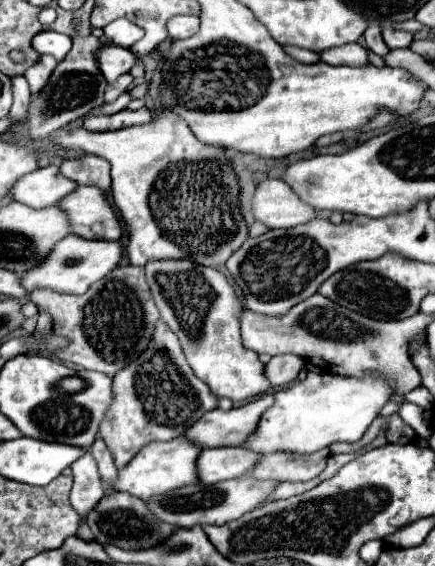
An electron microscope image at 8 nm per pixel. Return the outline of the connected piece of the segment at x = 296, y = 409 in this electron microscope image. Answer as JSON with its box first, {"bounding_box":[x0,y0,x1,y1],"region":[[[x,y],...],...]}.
{"bounding_box":[242,373,392,455],"region":[[[308,373],[304,381],[298,381],[288,389],[276,393],[274,405],[264,411],[252,437],[248,437],[242,443],[242,447],[260,455],[280,453],[280,451],[292,455],[308,455],[336,441],[358,441],[368,429],[368,425],[372,423],[372,419],[378,417],[380,407],[390,401],[390,397],[392,397],[392,389],[382,377],[364,377],[362,381],[356,381],[354,377],[336,377],[332,373]]]}

